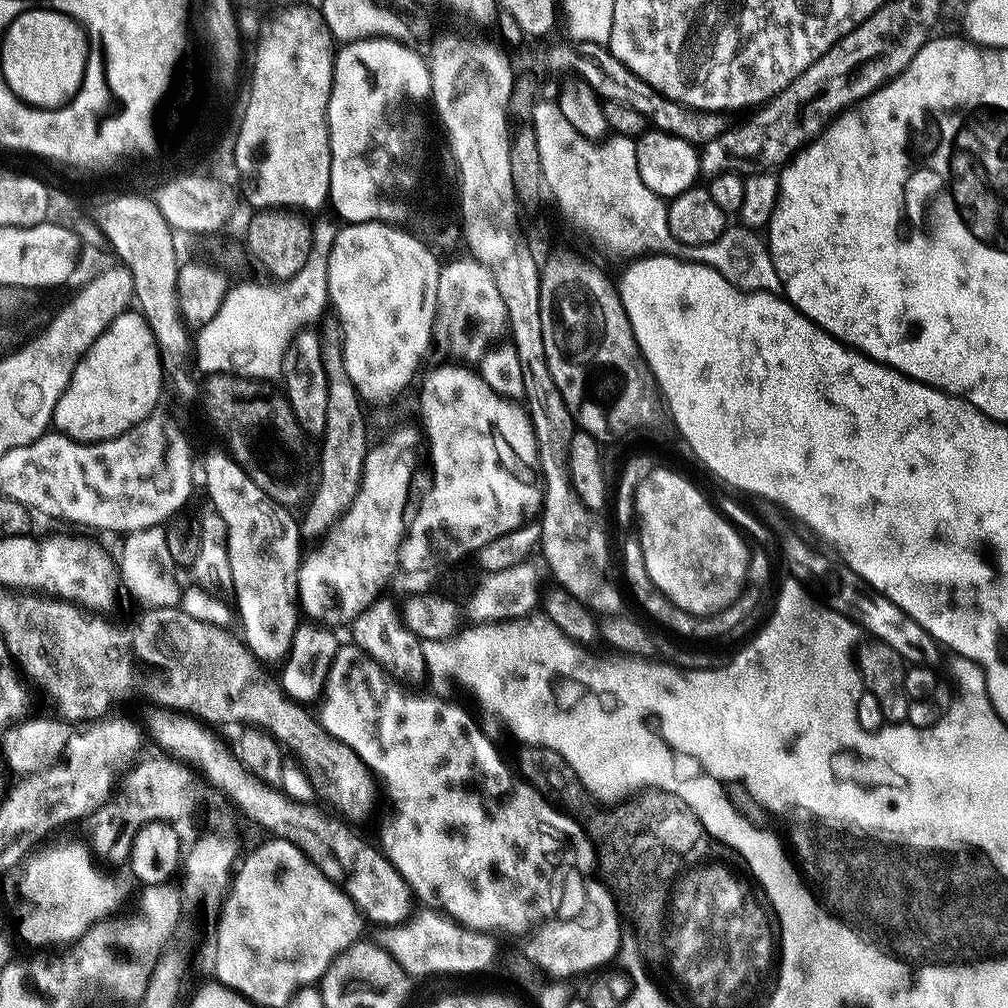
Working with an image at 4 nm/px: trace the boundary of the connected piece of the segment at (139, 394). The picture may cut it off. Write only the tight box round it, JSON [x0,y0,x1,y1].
[52,310,166,444]

